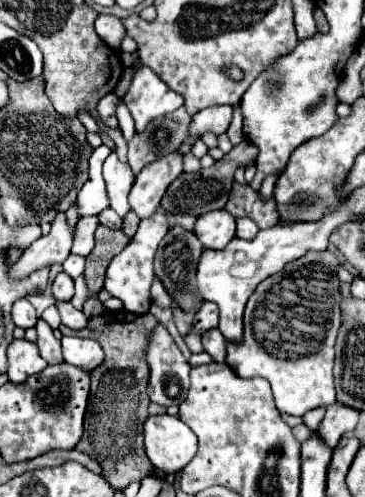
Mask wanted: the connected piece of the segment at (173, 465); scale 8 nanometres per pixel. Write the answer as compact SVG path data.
M169 414L149 416L143 426L143 438L147 458L163 474L183 470L197 452L195 432Z

